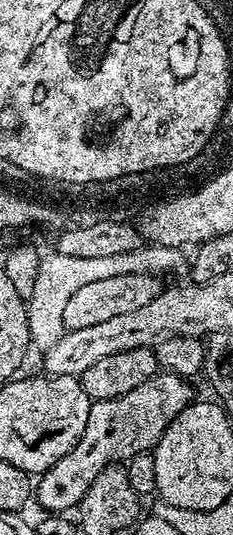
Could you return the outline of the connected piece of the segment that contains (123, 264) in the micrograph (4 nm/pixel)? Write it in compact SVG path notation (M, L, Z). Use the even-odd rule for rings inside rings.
M57 253L46 255L41 260L35 288L26 303L31 344L35 348L38 346L39 349L56 345L56 341L60 341L64 330L62 318L64 317L64 305L68 305L68 297L72 297L72 293L76 293L76 289L80 289L80 285L101 279L107 273L125 273L135 270L134 258L133 254L113 255L112 257L70 257Z

